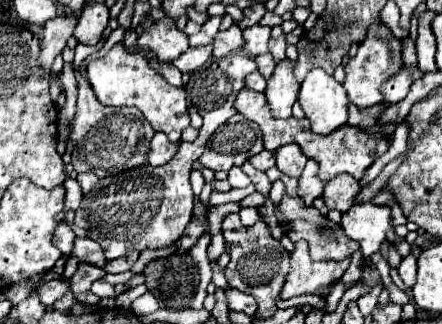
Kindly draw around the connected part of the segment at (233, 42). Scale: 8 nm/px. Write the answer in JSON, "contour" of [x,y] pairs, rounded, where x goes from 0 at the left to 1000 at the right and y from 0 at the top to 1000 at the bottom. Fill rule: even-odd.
{"contour":[[[529,74],[529,80],[520,80],[516,93],[493,99],[480,142],[484,142],[484,160],[480,160],[480,167],[484,167],[489,179],[507,179],[507,173],[516,173],[516,167],[525,167],[525,160],[534,160],[534,154],[548,154],[548,142],[552,142],[548,93]]]}

